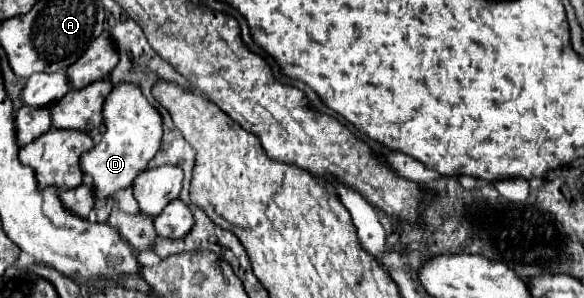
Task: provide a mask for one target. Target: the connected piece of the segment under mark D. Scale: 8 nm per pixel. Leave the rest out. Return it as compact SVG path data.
M136 84L114 86L110 96L106 98L102 116L106 132L102 134L100 144L96 144L80 158L84 174L92 176L92 190L96 200L112 198L112 194L116 194L118 190L132 186L134 178L142 170L146 170L148 162L158 152L162 138L162 118L156 108L144 98Z

